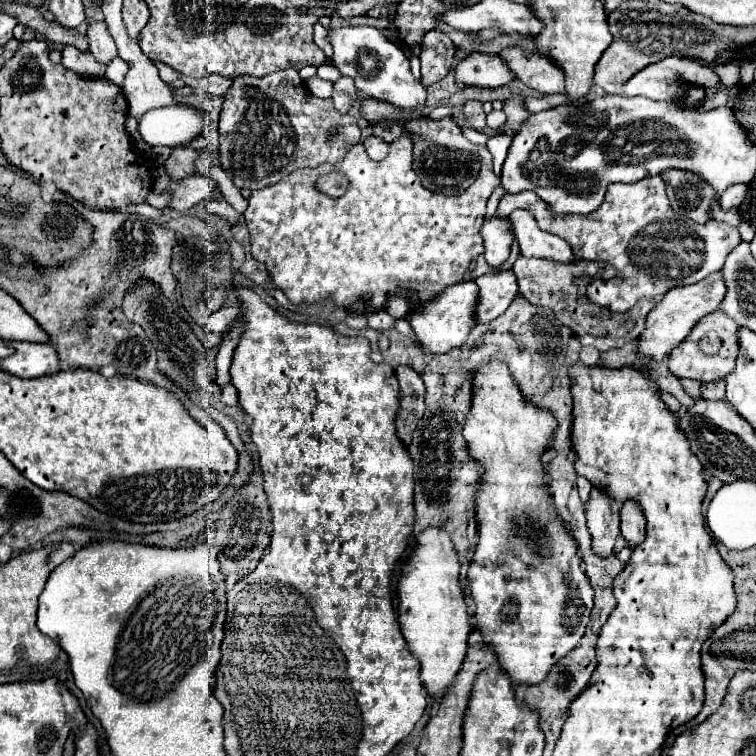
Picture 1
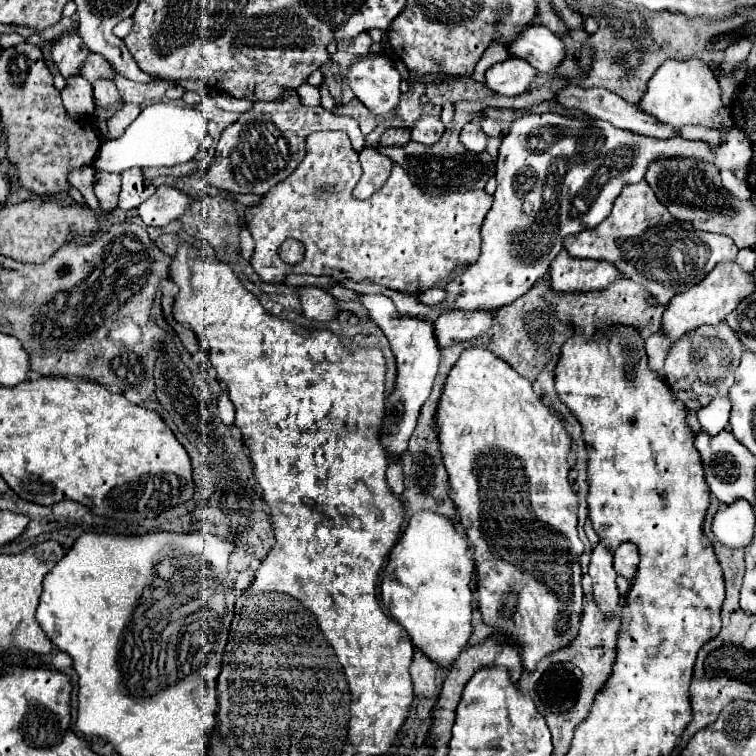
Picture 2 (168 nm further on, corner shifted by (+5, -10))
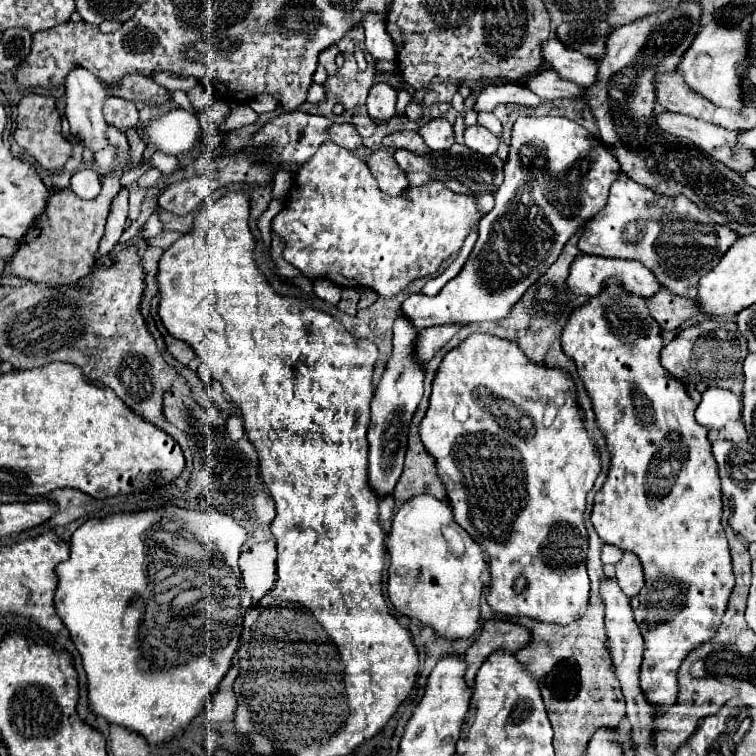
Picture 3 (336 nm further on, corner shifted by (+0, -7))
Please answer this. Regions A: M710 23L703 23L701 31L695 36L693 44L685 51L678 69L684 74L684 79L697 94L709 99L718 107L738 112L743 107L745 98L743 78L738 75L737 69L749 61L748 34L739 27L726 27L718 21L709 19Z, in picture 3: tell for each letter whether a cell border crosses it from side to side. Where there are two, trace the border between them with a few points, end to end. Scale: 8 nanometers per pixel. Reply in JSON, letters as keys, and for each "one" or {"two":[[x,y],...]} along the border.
{"A":"one"}

